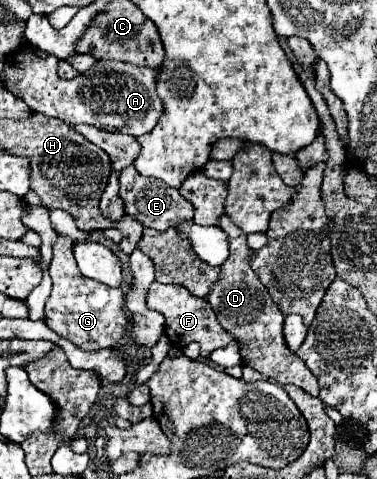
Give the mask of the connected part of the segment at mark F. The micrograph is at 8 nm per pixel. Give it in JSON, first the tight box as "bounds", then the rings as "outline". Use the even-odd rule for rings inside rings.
{"bounds":[148,280,230,358],"outline":[[[154,280],[148,290],[148,308],[160,312],[166,318],[164,330],[176,348],[184,348],[188,342],[200,342],[200,356],[208,358],[216,348],[230,344],[228,332],[218,324],[214,310],[204,302],[204,298],[190,294],[178,284],[160,284]]]}

